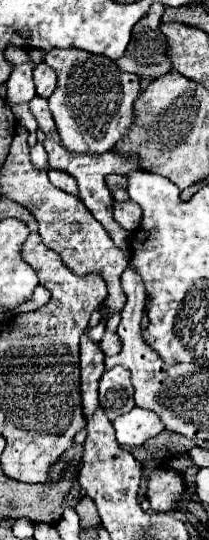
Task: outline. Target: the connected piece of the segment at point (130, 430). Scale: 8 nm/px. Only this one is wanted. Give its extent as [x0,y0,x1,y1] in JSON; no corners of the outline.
[112,406,164,446]

